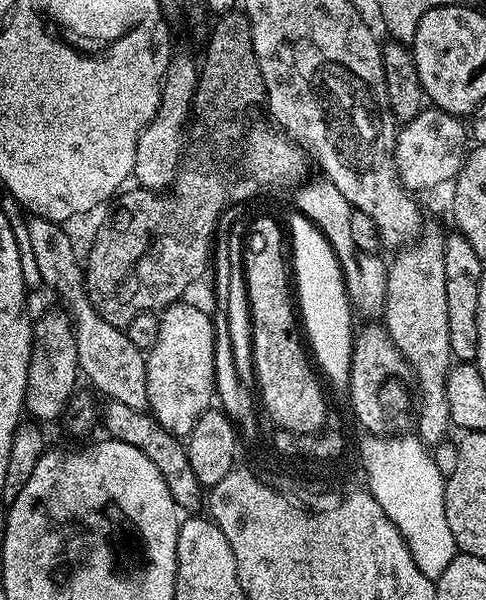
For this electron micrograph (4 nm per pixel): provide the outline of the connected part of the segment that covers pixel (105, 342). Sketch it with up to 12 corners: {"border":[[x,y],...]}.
{"border":[[27,218],[42,283],[73,323],[80,373],[106,399],[148,407],[146,355],[86,292],[58,221]]}

